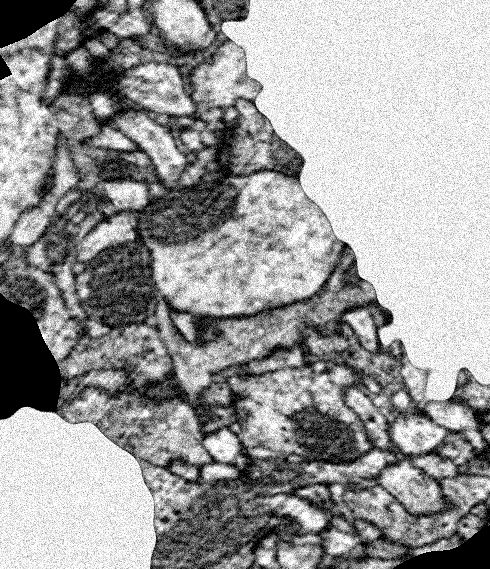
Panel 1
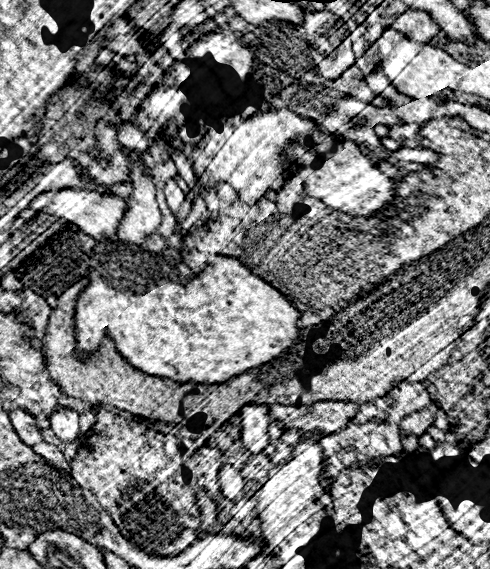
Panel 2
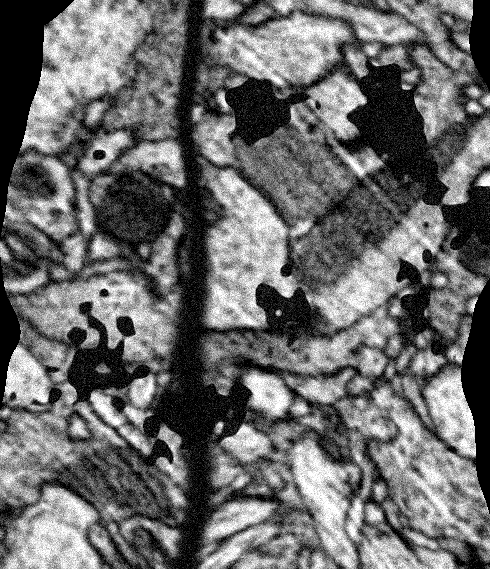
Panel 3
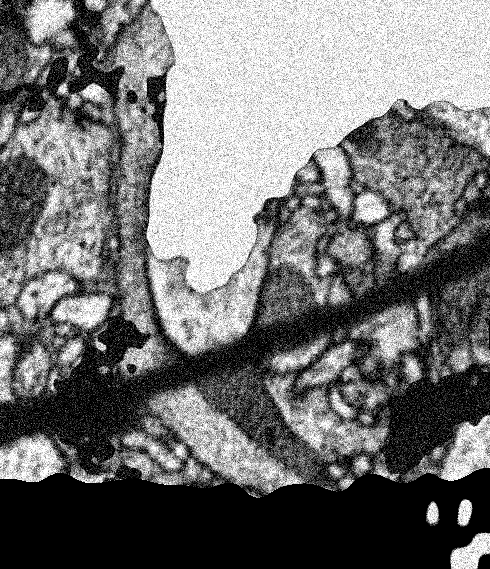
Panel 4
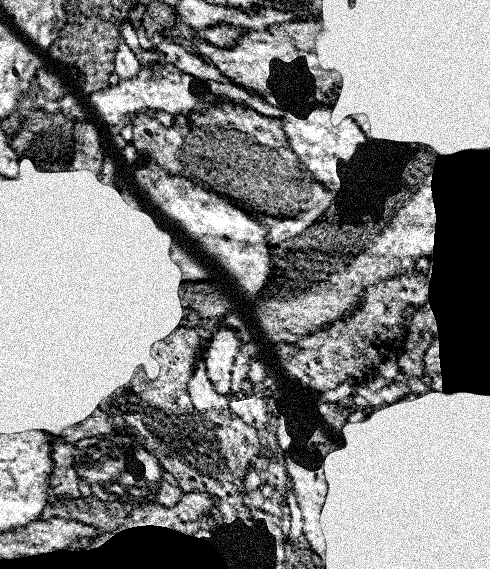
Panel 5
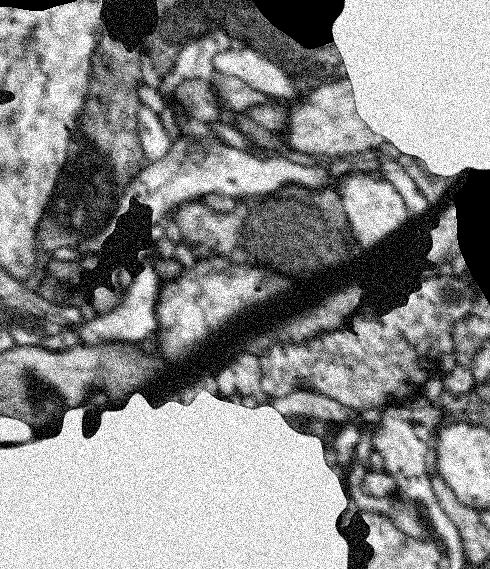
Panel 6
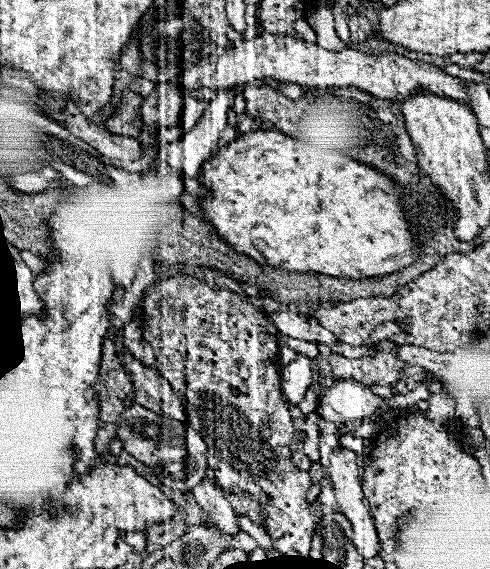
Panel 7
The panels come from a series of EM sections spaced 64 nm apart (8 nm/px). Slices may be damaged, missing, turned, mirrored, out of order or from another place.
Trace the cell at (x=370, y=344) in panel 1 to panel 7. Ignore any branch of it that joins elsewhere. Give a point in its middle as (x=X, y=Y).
(x=298, y=376)

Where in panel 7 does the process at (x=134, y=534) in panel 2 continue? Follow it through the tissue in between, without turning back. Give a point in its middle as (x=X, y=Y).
(x=222, y=355)

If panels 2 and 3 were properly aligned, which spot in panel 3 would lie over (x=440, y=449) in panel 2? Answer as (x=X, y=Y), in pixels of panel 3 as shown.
(x=419, y=352)

